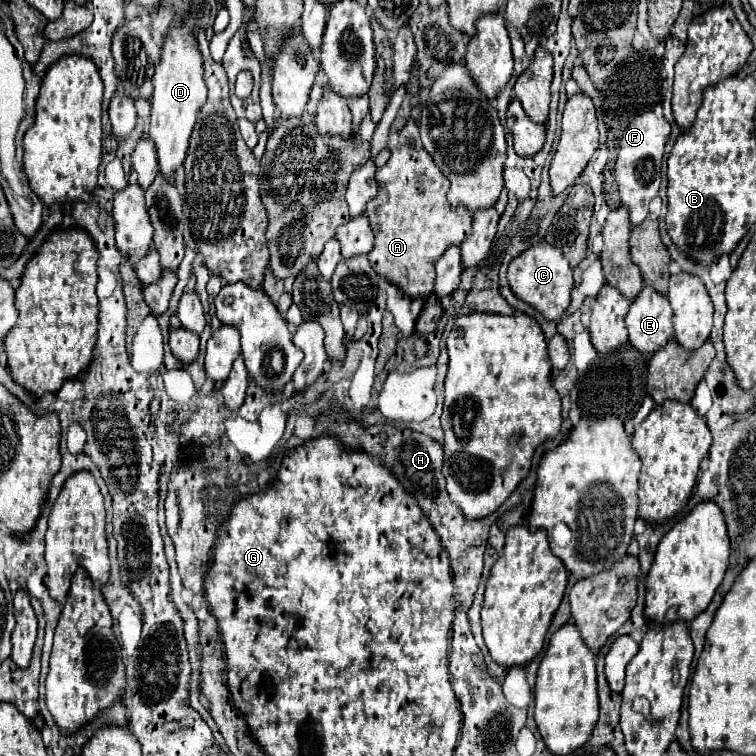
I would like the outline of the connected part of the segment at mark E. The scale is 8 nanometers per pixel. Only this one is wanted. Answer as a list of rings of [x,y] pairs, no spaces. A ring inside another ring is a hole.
[[[651,286],[641,290],[641,296],[631,304],[625,326],[629,342],[643,354],[653,354],[673,336],[673,316],[667,298],[659,296]]]

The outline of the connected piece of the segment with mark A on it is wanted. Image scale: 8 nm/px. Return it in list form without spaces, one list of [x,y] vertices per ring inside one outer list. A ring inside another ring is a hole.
[[[409,118],[407,124],[399,130],[399,140],[391,148],[391,158],[385,166],[377,168],[375,182],[379,186],[379,194],[367,204],[367,218],[371,220],[371,228],[375,232],[375,246],[369,252],[369,262],[375,268],[375,272],[385,276],[395,286],[403,288],[407,296],[427,298],[433,292],[435,284],[435,262],[449,246],[461,244],[465,240],[467,232],[471,232],[473,214],[467,212],[465,206],[449,204],[447,200],[449,184],[439,166],[431,160],[429,152],[425,152],[419,138],[419,128],[413,118]]]

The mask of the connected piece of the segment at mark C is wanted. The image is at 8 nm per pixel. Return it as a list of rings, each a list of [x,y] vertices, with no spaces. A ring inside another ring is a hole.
[[[539,242],[531,248],[527,248],[521,256],[513,258],[507,270],[507,280],[511,292],[523,300],[525,304],[533,306],[537,312],[545,316],[545,320],[559,320],[563,318],[569,302],[571,302],[571,290],[573,290],[573,270],[567,264],[565,256],[559,252],[559,248]]]

